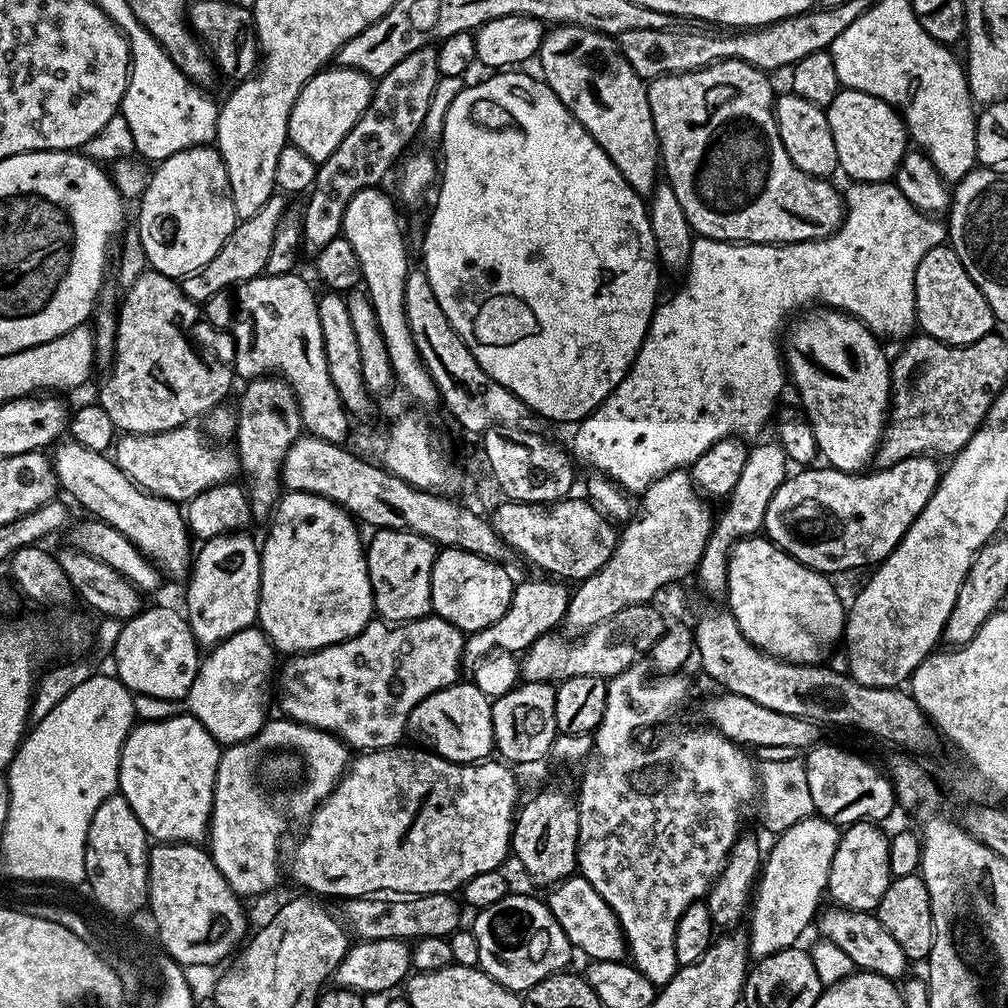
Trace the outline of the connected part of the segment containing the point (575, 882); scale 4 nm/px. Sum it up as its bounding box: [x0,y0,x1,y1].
[546,874,626,961]

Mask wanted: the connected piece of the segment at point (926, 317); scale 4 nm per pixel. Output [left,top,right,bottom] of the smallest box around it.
[916,246,994,344]

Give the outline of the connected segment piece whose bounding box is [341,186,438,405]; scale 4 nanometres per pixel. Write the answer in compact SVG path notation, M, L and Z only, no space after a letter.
M370 187L358 190L346 206L342 218L342 240L354 250L358 258L362 288L372 303L377 316L378 330L385 339L389 351L390 366L393 368L395 383L408 391L412 400L420 404L436 404L438 393L410 334L410 322L406 322L404 305L404 283L410 271L408 248L404 245L404 232L400 229L400 216L396 213L398 204L391 195L383 192L384 188Z

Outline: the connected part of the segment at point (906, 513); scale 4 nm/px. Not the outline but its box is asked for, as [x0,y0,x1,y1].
[763,456,942,574]

